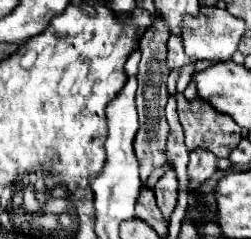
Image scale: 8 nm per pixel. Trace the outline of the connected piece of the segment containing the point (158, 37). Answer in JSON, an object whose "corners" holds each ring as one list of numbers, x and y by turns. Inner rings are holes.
{"corners":[[154,19,154,25,150,29,146,29,144,37,140,39,140,73,138,73,138,91,136,91,136,109,138,109,138,117,140,117,140,129,136,133,134,139,134,149,138,155,138,149,142,149,142,159,138,161,140,165,140,179,142,183,146,183,150,171,154,171,156,167,164,165,164,155,160,157,158,149,166,147,166,137,168,137,168,123,164,117,164,107,168,101,168,93,166,93,166,79,168,79,168,69,166,69,166,41,168,41,168,33,166,33,166,23,162,23,160,19]]}

